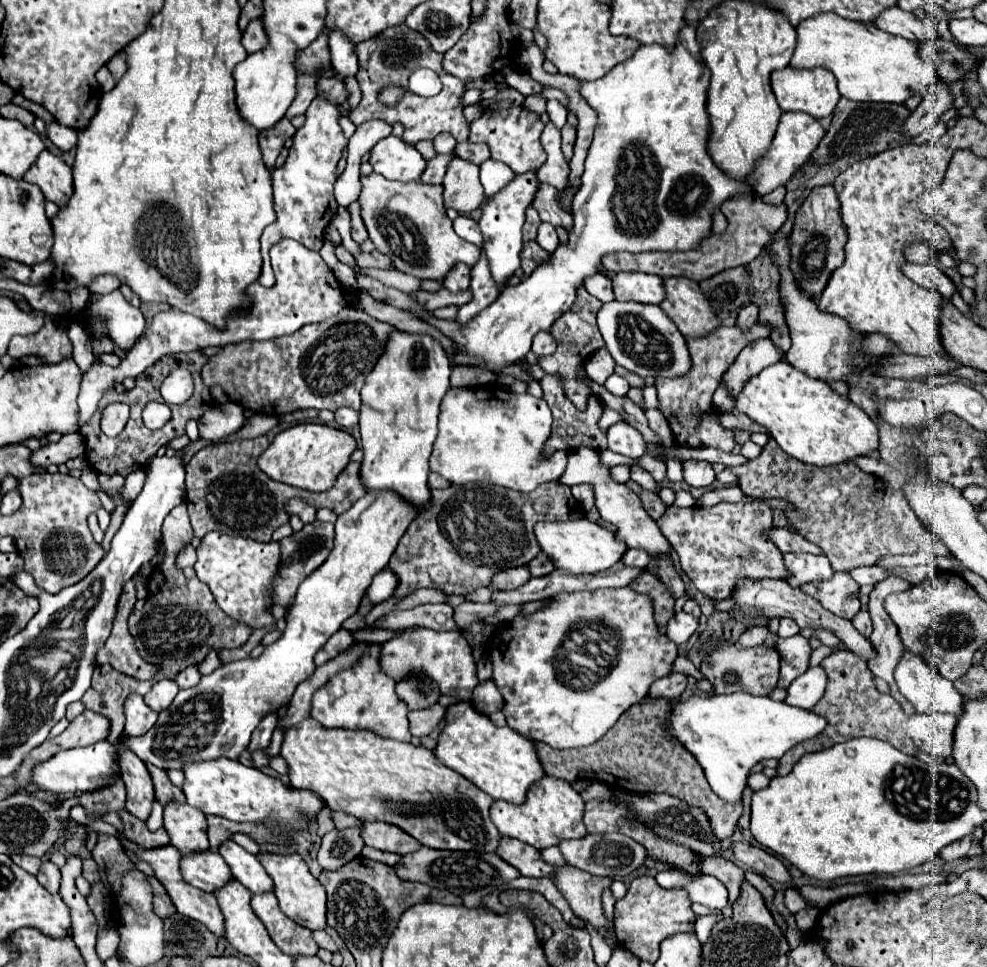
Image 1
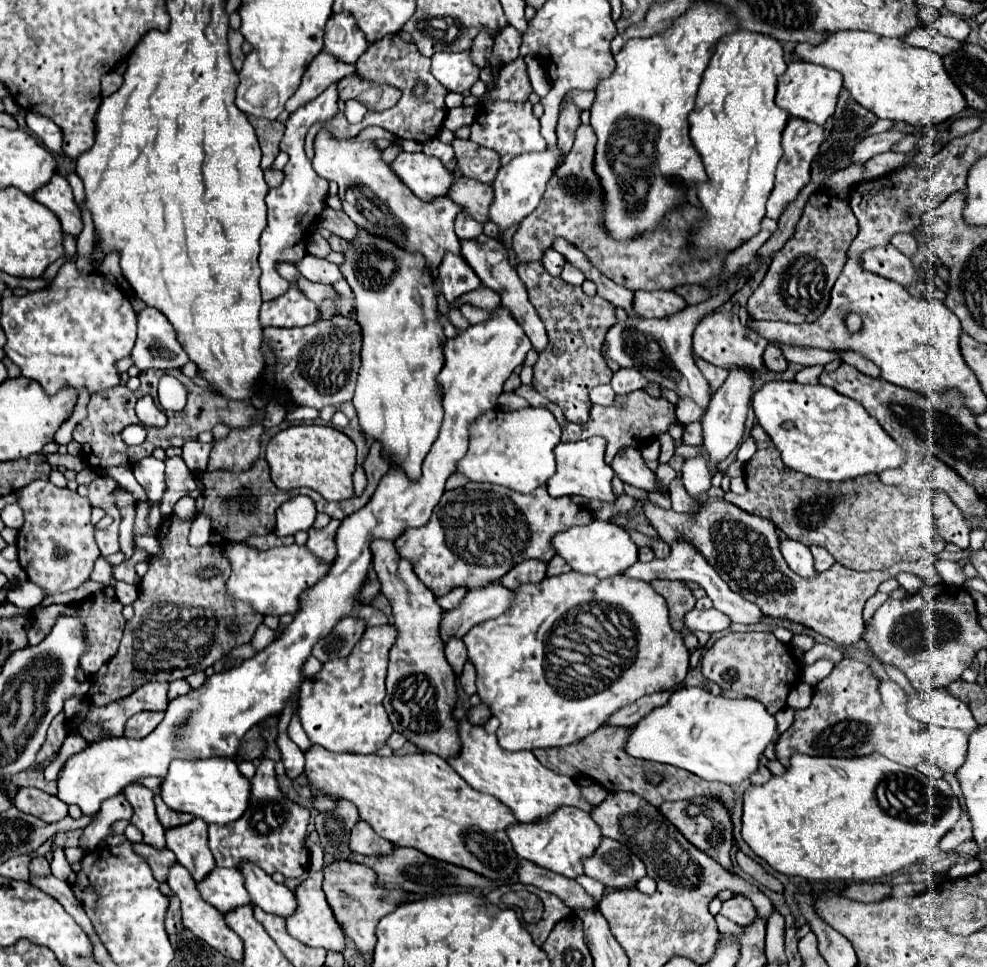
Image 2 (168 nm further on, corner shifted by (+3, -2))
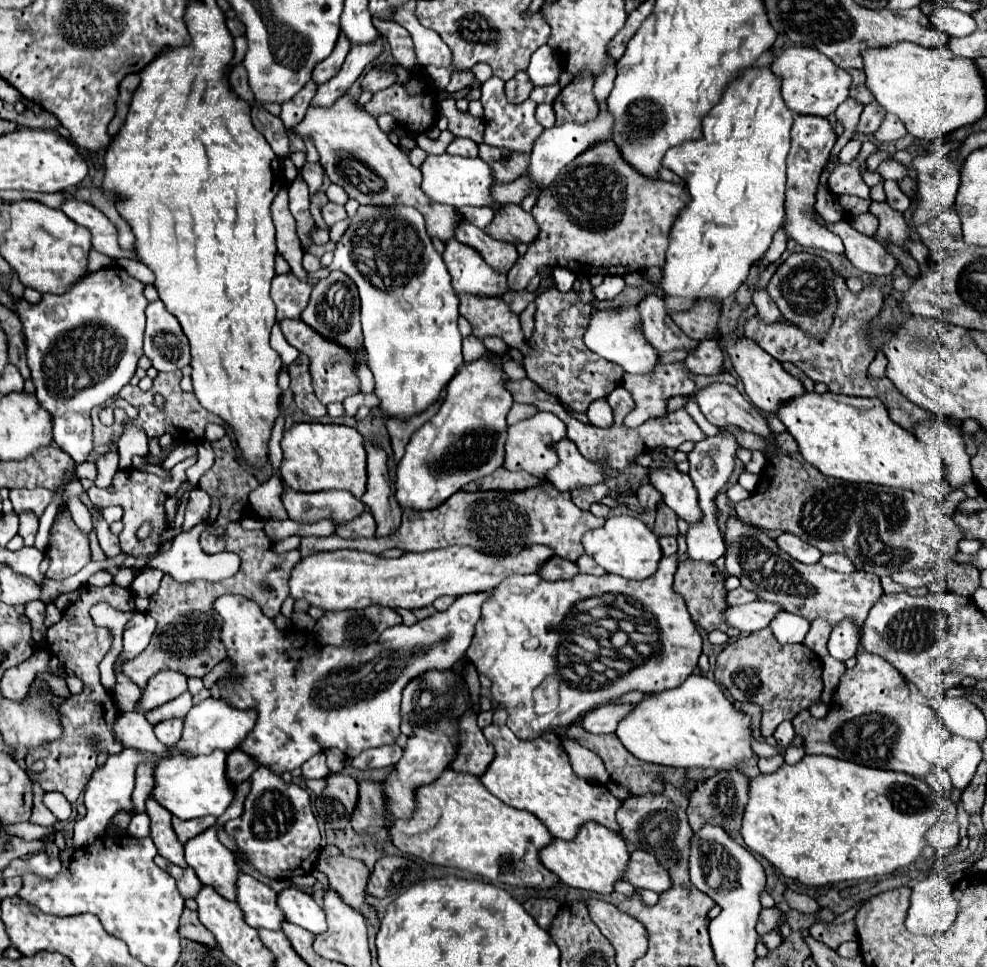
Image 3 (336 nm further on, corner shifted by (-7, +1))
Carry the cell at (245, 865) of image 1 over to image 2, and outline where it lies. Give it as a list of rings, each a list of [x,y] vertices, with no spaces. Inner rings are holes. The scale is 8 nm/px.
[[[240,862],[238,870],[244,876],[244,886],[254,906],[260,906],[264,912],[282,918],[290,916],[296,910],[296,900],[292,890],[288,890],[284,884],[274,882],[270,874],[264,874],[264,870],[252,866],[252,862]]]

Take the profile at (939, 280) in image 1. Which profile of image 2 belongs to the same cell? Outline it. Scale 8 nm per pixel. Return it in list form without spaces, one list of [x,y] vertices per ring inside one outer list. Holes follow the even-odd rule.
[[[892,244],[866,250],[862,254],[862,266],[874,274],[902,284],[904,288],[910,288],[922,280],[912,260],[900,254],[900,250],[896,250]]]

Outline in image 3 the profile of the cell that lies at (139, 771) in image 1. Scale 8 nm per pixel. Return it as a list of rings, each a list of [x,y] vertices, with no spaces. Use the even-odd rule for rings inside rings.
[[[148,797],[146,801],[146,813],[150,815],[150,821],[152,821],[152,841],[158,849],[158,853],[168,859],[170,863],[178,865],[178,867],[188,867],[186,861],[184,861],[184,847],[182,843],[178,841],[178,837],[174,835],[174,829],[172,829],[172,815],[162,807],[158,805],[152,797]]]

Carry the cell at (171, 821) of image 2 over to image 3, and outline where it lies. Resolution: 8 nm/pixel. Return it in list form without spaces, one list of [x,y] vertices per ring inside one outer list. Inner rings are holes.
[[[172,817],[172,825],[174,825],[174,831],[178,835],[178,839],[182,843],[190,841],[192,837],[200,835],[202,831],[210,829],[210,825],[216,825],[216,819],[214,817],[202,817],[202,819],[190,819],[190,821],[182,821],[178,817]]]

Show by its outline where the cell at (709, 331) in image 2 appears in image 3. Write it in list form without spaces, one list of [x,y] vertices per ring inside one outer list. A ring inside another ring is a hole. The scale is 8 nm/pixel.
[[[740,337],[738,341],[730,341],[726,345],[726,353],[728,353],[728,357],[730,357],[732,365],[734,365],[734,371],[738,373],[738,377],[744,383],[746,395],[750,397],[750,401],[760,411],[776,415],[778,409],[782,407],[782,403],[788,403],[790,399],[794,399],[794,397],[804,393],[802,383],[796,377],[792,377],[788,371],[784,371],[780,361],[776,361],[772,355],[768,355],[764,349],[760,349],[754,341],[744,339],[744,337]]]

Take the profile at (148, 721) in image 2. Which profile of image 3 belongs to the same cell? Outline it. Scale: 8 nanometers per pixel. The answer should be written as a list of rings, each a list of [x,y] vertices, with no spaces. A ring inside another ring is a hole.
[[[182,719],[162,721],[154,727],[154,733],[164,745],[174,745],[174,743],[178,743],[178,739],[182,735]]]

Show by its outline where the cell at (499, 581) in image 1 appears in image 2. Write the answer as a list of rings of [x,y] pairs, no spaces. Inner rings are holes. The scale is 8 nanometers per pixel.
[[[526,560],[518,566],[514,566],[504,578],[500,578],[500,584],[506,588],[516,588],[524,584],[536,584],[546,576],[546,562],[540,560]]]

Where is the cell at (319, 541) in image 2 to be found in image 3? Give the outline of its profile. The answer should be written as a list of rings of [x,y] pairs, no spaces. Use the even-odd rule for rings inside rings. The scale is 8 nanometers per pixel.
[[[364,511],[356,519],[352,519],[350,523],[338,527],[336,529],[336,535],[338,537],[344,537],[344,539],[374,537],[374,531],[376,531],[376,519],[374,519],[374,515],[370,515],[370,511]]]

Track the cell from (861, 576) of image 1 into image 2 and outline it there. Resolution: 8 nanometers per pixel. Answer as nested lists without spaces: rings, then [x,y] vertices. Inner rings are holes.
[[[900,572],[900,574],[896,574],[896,580],[898,580],[898,584],[900,584],[904,590],[910,590],[910,594],[914,594],[916,590],[920,590],[920,586],[922,586],[922,580],[920,580],[916,574],[910,574],[910,572]]]

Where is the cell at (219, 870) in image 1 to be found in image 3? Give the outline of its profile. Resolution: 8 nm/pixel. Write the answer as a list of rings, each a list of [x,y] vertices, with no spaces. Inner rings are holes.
[[[240,875],[238,879],[238,905],[244,911],[246,923],[254,929],[268,929],[268,931],[280,931],[282,923],[286,921],[286,915],[276,903],[276,893],[256,881],[250,875]]]

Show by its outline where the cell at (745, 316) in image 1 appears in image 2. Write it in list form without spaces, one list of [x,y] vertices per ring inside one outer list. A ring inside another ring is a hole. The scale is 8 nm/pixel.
[[[816,192],[808,198],[794,236],[778,250],[762,284],[748,298],[748,316],[754,320],[812,322],[830,302],[830,290],[846,264],[846,250],[858,234],[858,222],[836,194]]]

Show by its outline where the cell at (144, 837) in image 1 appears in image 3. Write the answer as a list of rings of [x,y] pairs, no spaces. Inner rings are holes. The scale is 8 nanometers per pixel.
[[[158,855],[154,861],[156,861],[158,867],[162,867],[164,871],[168,871],[168,873],[176,879],[178,891],[180,891],[180,895],[182,895],[184,899],[196,899],[198,887],[202,887],[202,883],[198,881],[198,877],[196,877],[196,873],[192,871],[192,867],[182,869],[182,867],[178,867],[178,865],[168,863],[168,861],[166,861],[164,857],[160,857],[160,855]]]

